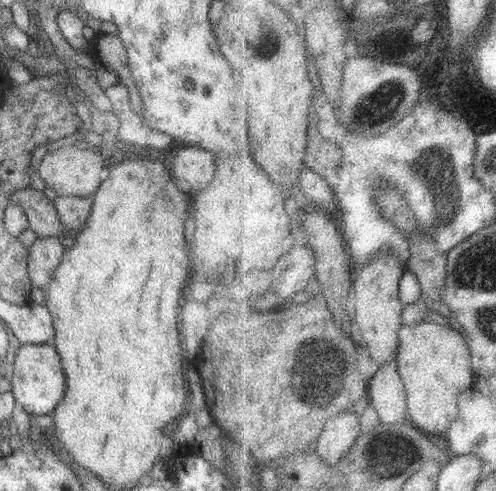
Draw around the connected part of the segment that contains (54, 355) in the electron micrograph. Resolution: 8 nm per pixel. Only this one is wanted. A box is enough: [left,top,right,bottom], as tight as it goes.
[11,343,66,414]

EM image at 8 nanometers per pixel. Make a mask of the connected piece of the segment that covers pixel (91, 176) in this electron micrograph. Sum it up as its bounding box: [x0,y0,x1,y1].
[38,143,108,197]

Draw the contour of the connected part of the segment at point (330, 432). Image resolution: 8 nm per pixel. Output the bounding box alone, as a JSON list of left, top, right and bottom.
[317,410,362,465]

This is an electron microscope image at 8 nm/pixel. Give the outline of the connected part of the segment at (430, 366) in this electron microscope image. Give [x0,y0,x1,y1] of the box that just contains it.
[397,321,476,441]

